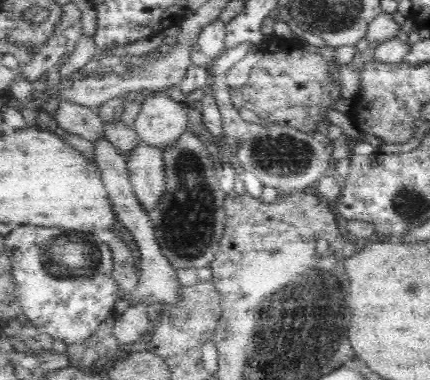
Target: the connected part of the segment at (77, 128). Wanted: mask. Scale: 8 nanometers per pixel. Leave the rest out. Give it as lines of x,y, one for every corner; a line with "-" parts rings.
61,99
56,107
54,121
68,133
84,137
91,143
105,137
105,123
100,120
97,110

